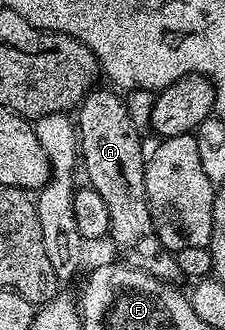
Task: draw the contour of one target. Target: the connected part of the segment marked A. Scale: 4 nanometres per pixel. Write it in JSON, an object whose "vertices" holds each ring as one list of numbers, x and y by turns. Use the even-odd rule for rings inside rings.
{"vertices":[[106,88,90,89,77,110,78,152,81,154,82,172,83,169,87,172,86,184,95,189,101,199,105,199,105,207,109,207,109,241,119,252,118,260,162,281,178,282,181,274,175,262,175,253,164,247,161,239,157,239,153,215,149,215,143,174,145,149,143,153,135,121,126,103,118,97,120,94,114,88]]}

